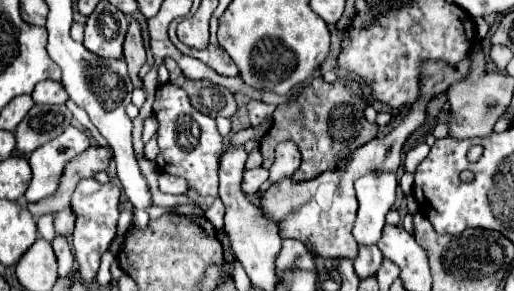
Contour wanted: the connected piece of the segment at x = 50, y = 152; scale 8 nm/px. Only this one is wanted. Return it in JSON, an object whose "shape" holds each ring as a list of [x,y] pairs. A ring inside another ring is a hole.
{"shape":[[[70,126],[54,140],[36,148],[28,158],[32,168],[32,180],[24,194],[26,200],[40,202],[44,198],[50,198],[58,190],[66,164],[74,160],[78,154],[86,152],[88,146],[88,136],[80,128]]]}

